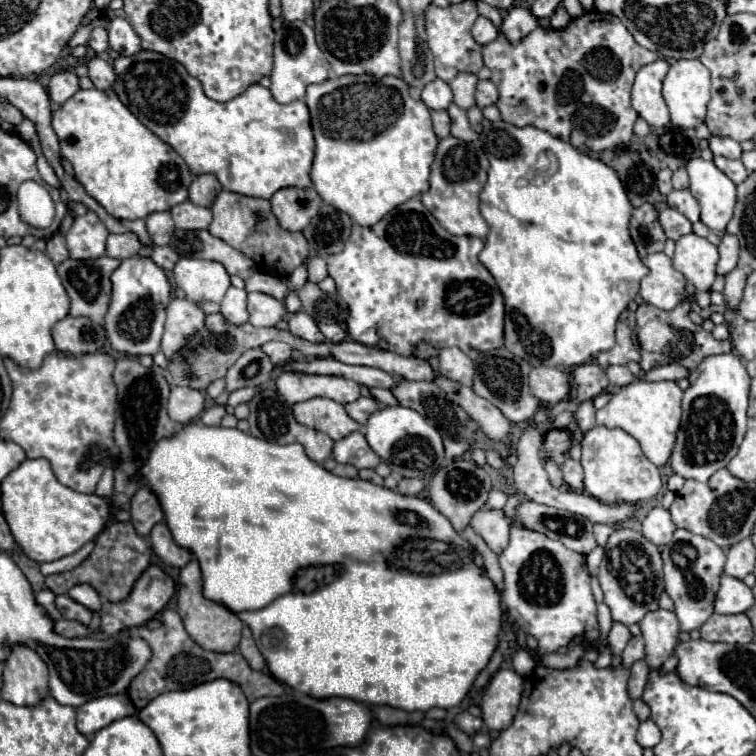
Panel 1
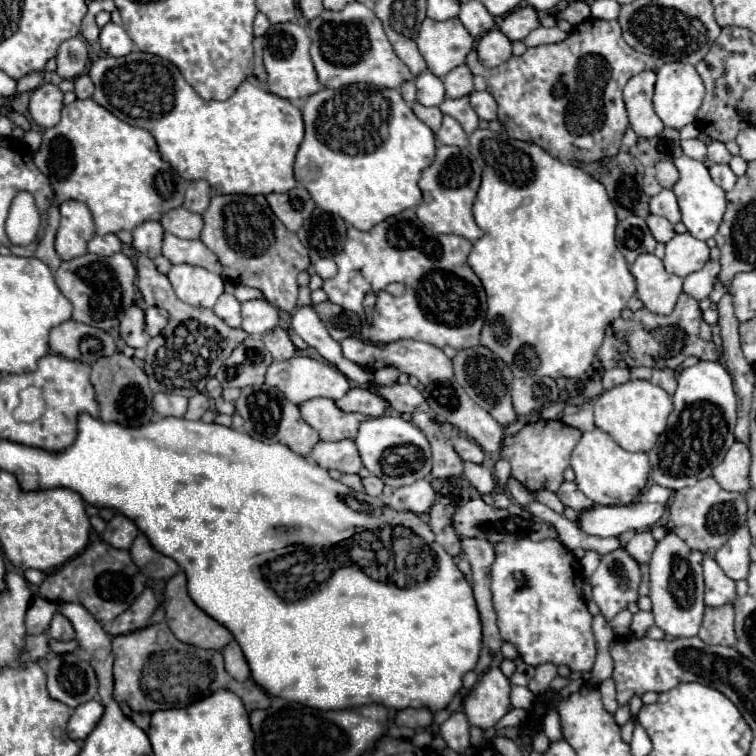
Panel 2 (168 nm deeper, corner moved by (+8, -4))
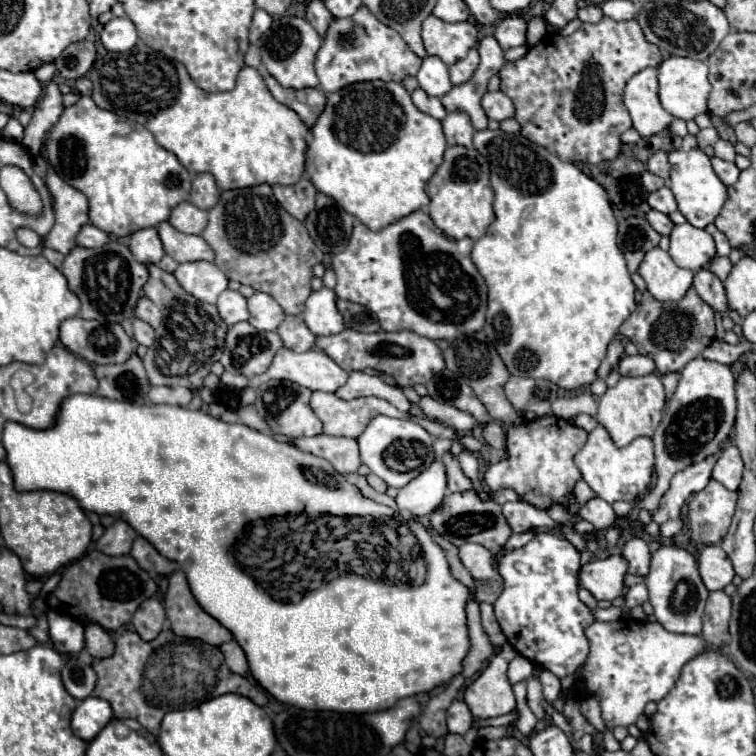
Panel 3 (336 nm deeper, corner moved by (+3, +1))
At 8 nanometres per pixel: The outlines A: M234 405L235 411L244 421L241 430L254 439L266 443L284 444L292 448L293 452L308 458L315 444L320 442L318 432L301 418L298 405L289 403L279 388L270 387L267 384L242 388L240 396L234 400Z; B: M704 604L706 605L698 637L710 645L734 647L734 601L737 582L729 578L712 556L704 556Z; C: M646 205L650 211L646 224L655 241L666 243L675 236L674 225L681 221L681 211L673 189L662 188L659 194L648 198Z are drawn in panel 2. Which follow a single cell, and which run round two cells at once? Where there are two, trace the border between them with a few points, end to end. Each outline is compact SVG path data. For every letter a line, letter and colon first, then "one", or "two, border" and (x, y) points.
A: one
B: two, border (733, 603), (727, 602), (719, 606), (706, 606)
C: two, border (649, 213), (663, 215), (673, 225)

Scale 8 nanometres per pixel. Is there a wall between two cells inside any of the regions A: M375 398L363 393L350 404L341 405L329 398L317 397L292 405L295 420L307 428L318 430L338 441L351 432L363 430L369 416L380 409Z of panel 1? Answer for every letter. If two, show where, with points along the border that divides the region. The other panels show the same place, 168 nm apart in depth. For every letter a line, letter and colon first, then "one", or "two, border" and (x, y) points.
A: two, border (344, 405), (346, 413), (362, 427)

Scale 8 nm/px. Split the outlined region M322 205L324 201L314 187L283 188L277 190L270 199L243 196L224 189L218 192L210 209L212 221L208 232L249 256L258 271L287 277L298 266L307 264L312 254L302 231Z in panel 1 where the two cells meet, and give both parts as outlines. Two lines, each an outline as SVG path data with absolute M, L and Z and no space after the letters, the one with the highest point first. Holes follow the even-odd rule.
M314 187L283 188L270 198L272 214L288 232L302 232L322 205L324 201Z
M224 189L218 192L210 210L212 221L208 232L249 256L258 271L287 277L298 266L307 264L308 257L312 254L302 232L288 232L281 228L272 214L270 199L243 196Z

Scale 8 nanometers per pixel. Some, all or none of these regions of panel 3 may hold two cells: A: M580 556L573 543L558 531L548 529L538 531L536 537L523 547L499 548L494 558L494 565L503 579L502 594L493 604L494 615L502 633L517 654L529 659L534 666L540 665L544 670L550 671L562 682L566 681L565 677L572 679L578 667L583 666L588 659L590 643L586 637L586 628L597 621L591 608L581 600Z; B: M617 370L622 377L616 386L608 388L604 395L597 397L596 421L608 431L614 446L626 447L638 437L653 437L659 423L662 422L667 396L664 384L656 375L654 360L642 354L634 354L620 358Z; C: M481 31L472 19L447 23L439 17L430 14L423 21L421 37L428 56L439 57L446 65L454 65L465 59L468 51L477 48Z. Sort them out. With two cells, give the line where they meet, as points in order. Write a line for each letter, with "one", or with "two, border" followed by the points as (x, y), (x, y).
A: one
B: two, border (653, 372), (640, 376), (622, 377)
C: one

